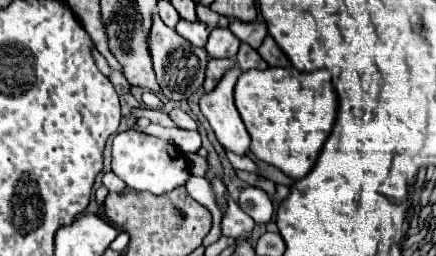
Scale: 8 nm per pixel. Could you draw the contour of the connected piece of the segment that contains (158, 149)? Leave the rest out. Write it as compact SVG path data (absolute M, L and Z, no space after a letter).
M125 130L115 136L111 170L129 188L133 188L137 192L151 192L151 194L169 192L177 186L183 186L185 180L189 178L189 164L181 150L177 150L173 144L163 142L161 138L149 136L139 130Z

